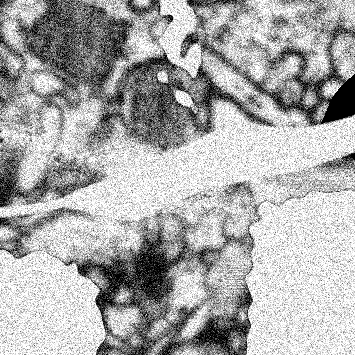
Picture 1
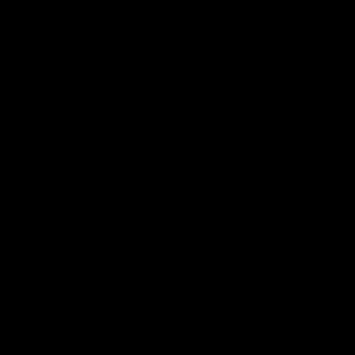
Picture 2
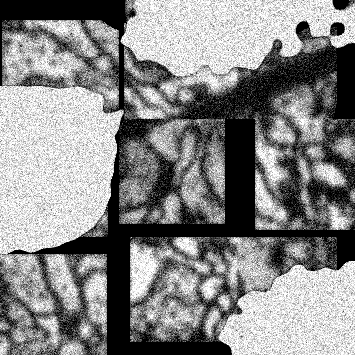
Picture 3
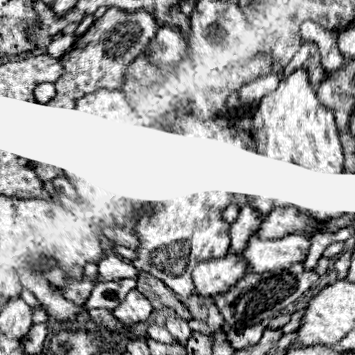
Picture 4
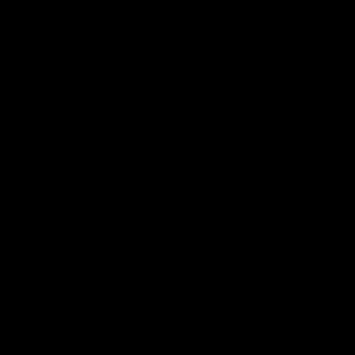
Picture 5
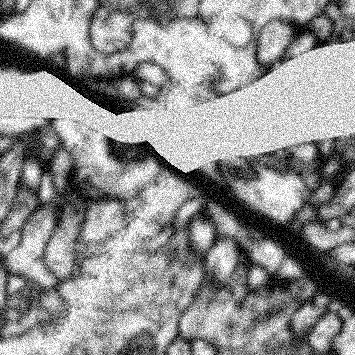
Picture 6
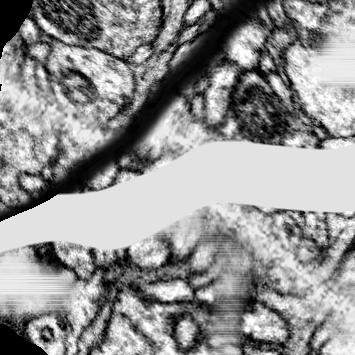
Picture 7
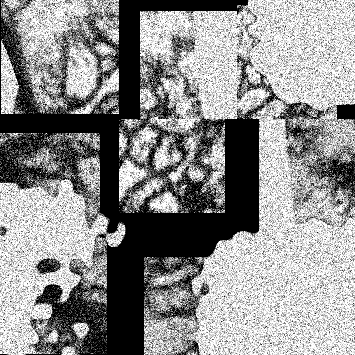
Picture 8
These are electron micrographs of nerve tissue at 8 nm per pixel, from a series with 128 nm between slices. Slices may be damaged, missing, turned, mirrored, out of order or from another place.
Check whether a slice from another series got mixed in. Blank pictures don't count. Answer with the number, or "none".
none

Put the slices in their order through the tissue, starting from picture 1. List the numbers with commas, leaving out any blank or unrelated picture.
1, 3, 8, 6, 4, 7

